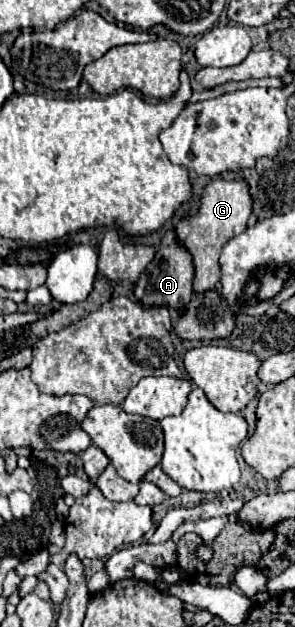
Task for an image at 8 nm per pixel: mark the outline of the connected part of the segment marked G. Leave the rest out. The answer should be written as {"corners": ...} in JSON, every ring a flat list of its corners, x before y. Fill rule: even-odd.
{"corners":[[214,178,202,194,202,204,196,216,188,216,176,224,174,234,176,240,192,254,194,260,194,292,202,294,208,290,214,290,216,282,220,280,220,264,218,256,222,246,234,238,236,234,242,234,246,230,246,222,252,214,252,198,248,192,248,186,244,180,222,180]]}

